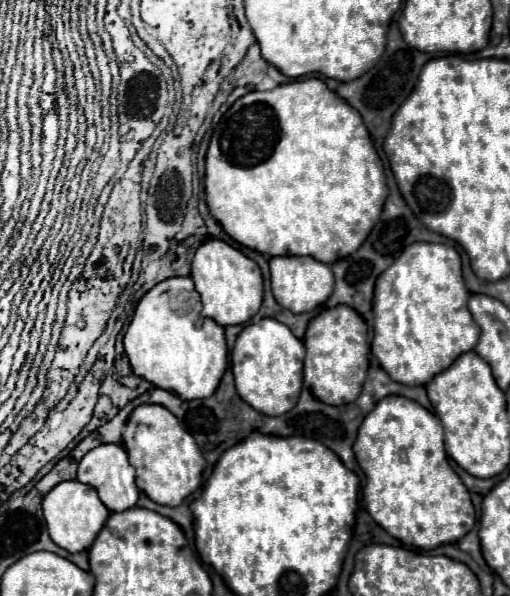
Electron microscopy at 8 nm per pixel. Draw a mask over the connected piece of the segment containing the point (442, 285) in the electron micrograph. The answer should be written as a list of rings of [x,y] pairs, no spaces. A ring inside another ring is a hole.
[[[412,243],[402,255],[378,277],[374,289],[374,339],[372,353],[382,369],[398,383],[426,385],[434,375],[448,369],[456,357],[472,351],[478,343],[478,325],[474,323],[466,303],[470,291],[464,285],[460,255],[452,245],[444,243]]]

